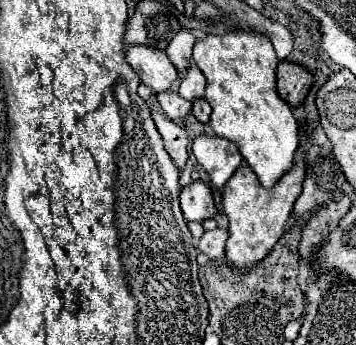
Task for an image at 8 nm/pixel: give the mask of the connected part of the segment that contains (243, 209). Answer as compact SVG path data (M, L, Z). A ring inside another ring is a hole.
M300 120L300 148L296 150L294 164L272 188L264 188L248 164L242 164L224 186L222 208L230 220L230 226L228 226L230 238L226 242L226 258L238 270L244 270L246 266L252 266L252 262L264 258L286 230L286 222L292 214L292 206L296 198L302 192L302 182L306 174L302 126L306 126L306 120Z

